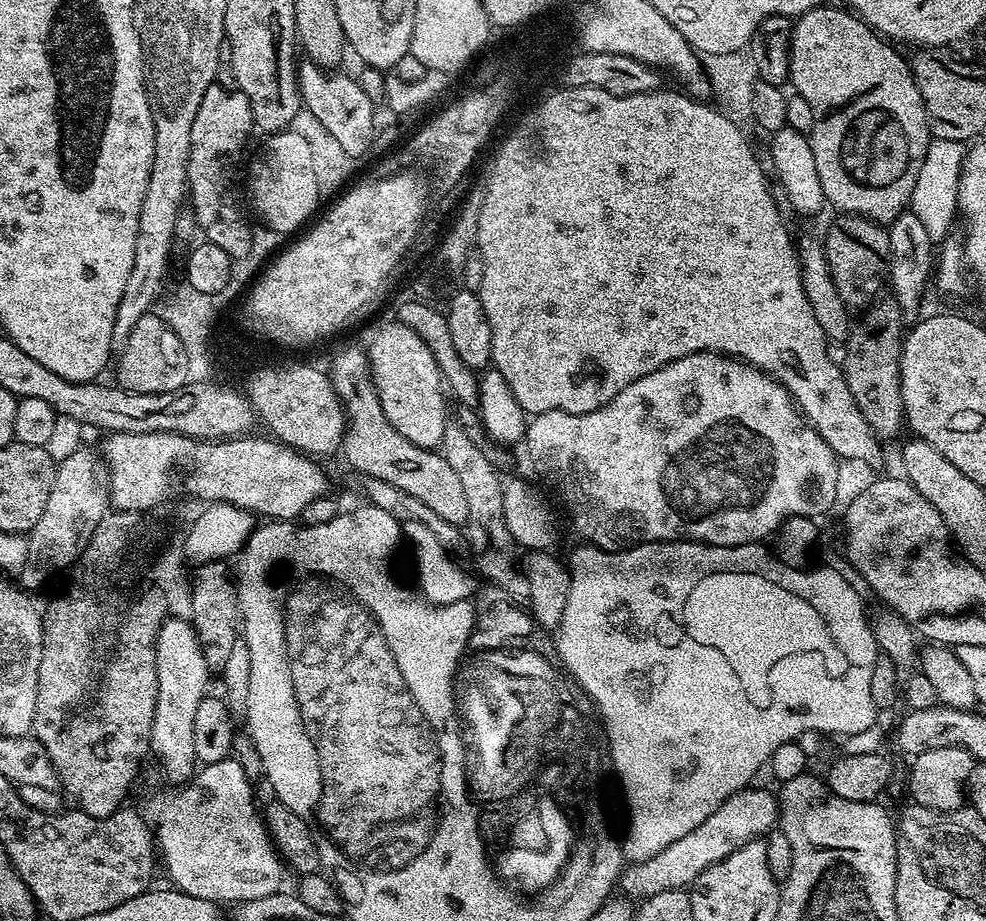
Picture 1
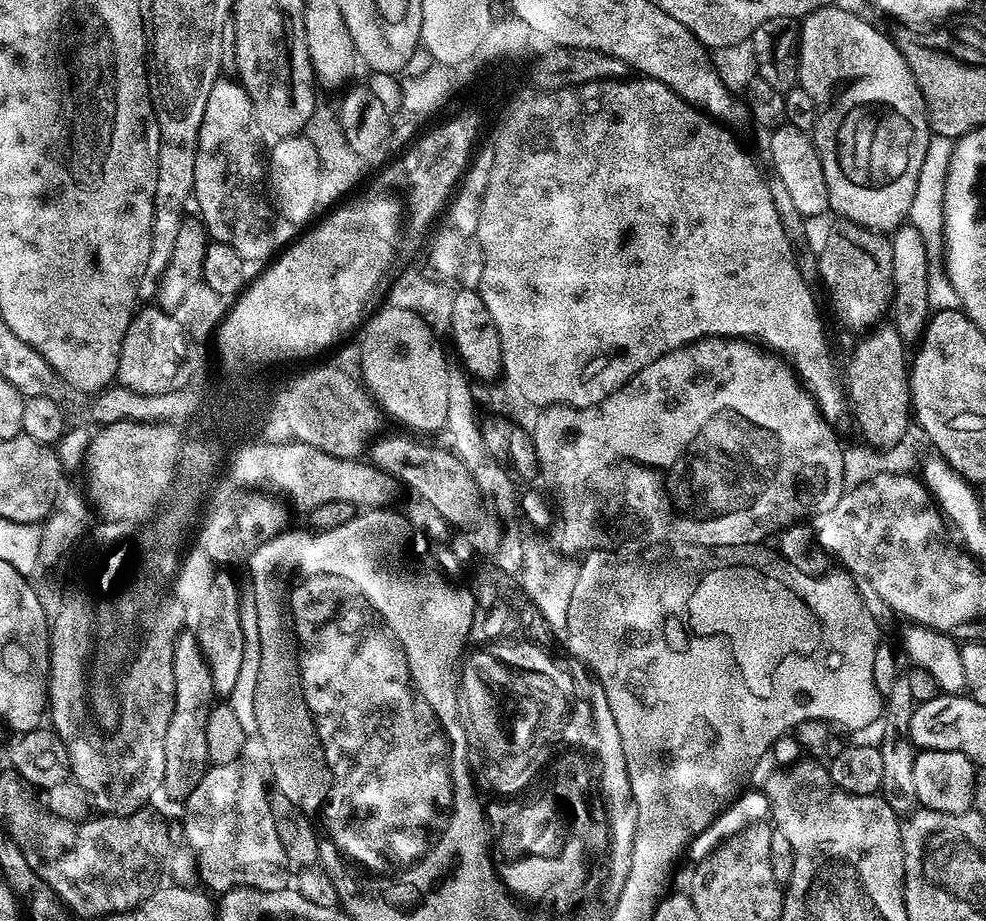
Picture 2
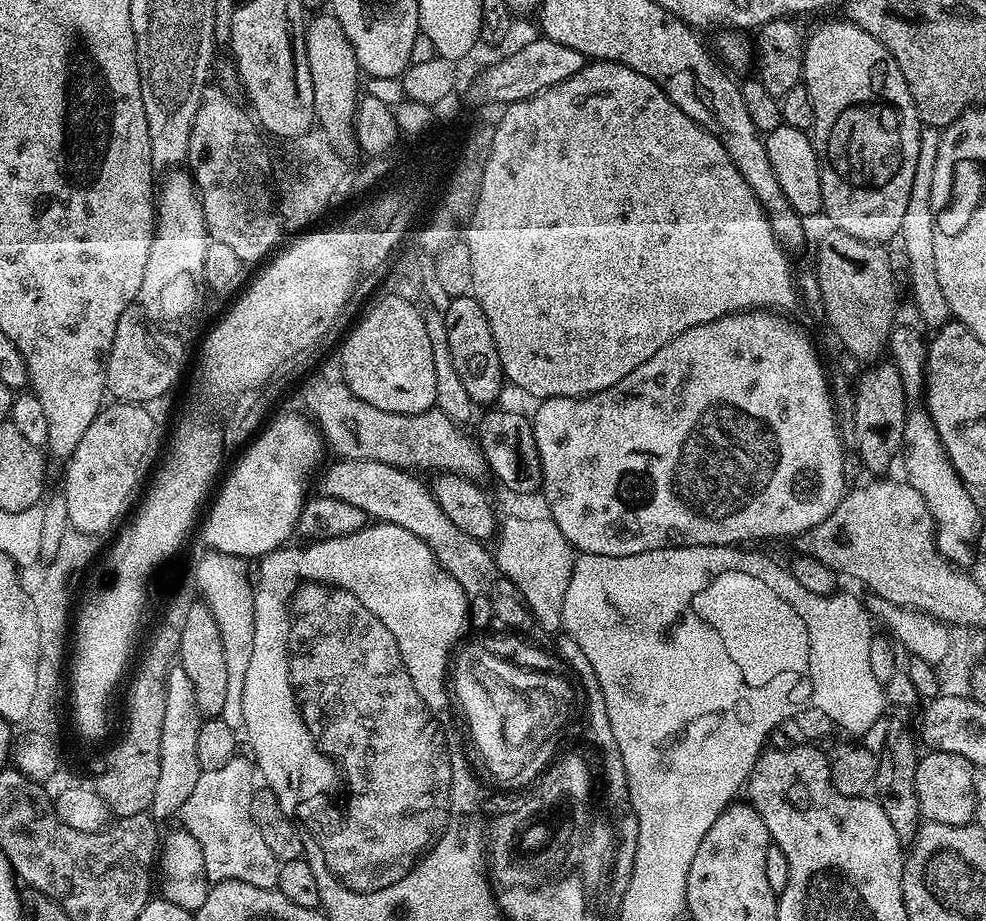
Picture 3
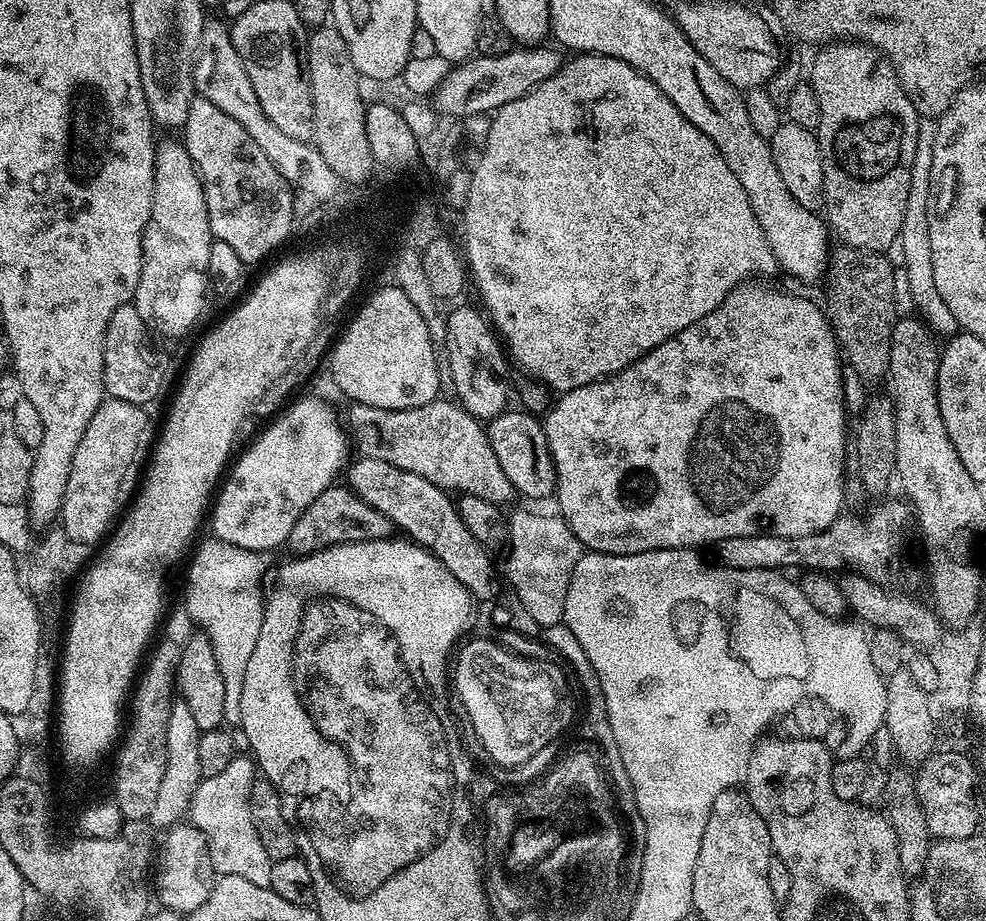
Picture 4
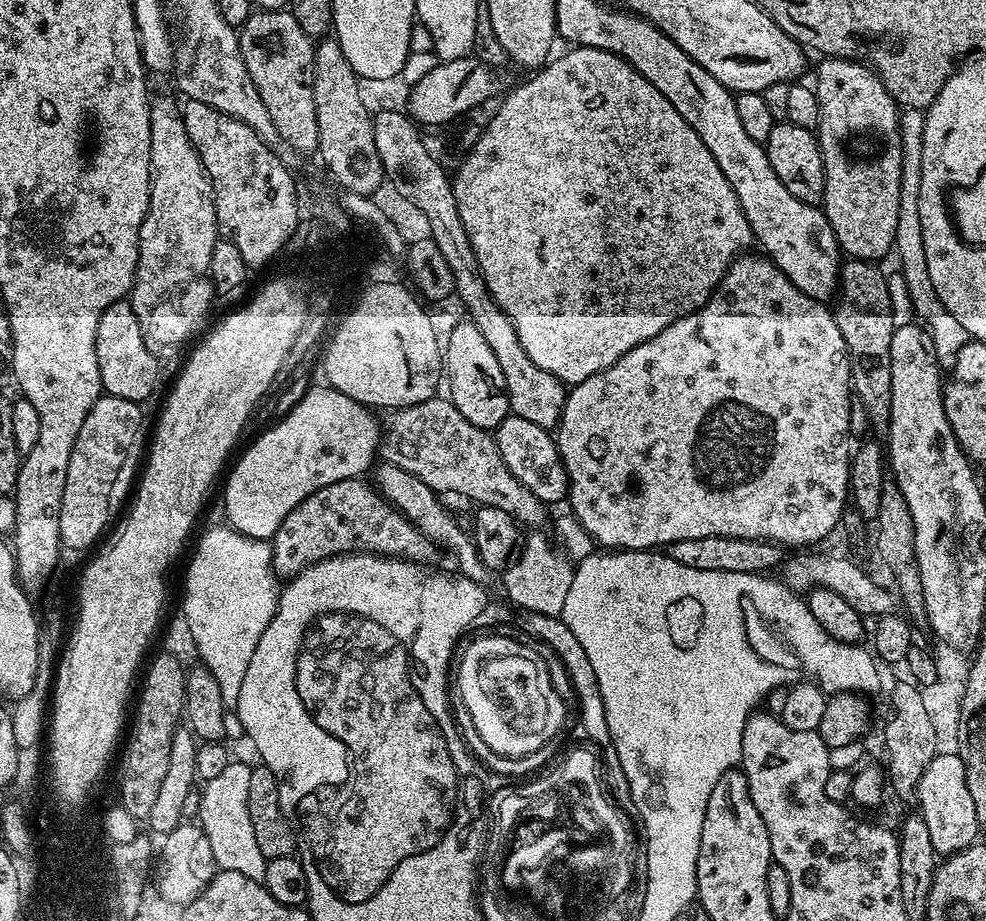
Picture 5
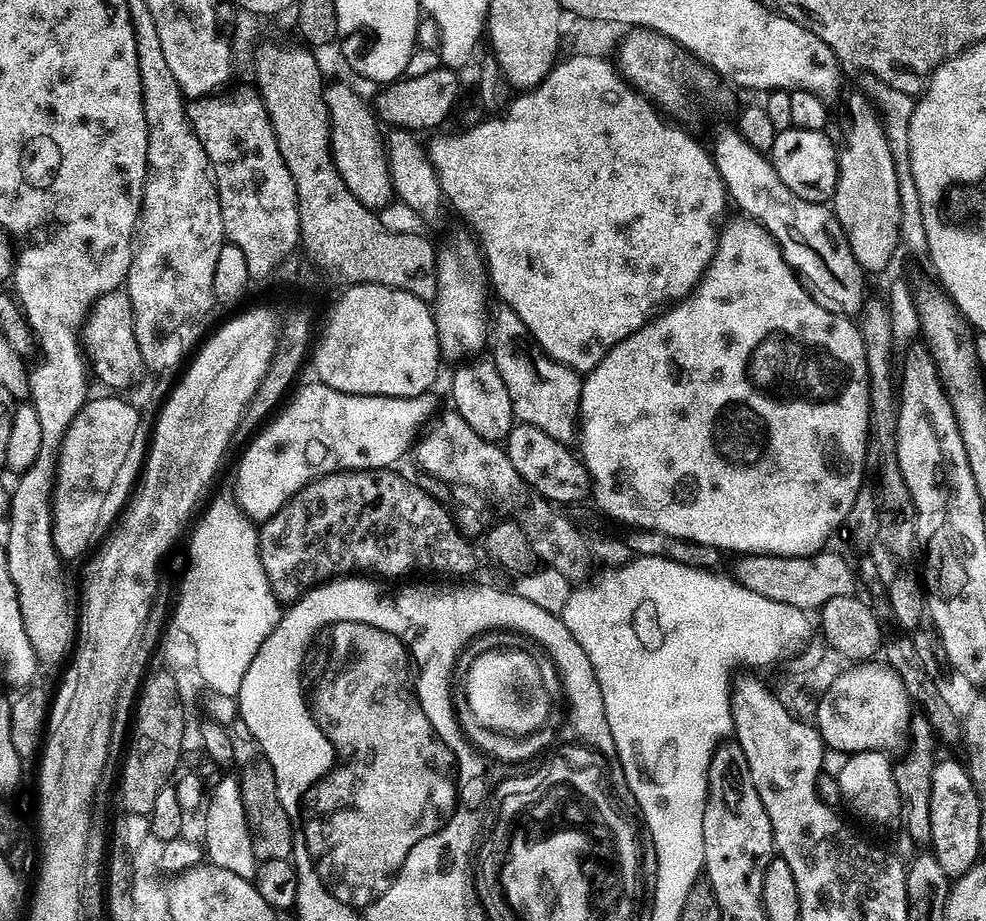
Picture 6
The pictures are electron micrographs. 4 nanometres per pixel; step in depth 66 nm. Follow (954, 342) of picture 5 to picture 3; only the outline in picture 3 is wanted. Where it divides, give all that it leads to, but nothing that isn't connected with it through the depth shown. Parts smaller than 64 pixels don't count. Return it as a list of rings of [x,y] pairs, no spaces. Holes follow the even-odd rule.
[[[927,126],[920,129],[920,149],[918,150],[918,170],[914,174],[914,186],[910,190],[910,202],[906,205],[906,215],[902,217],[899,243],[904,243],[908,258],[910,284],[912,286],[911,301],[918,306],[918,314],[922,314],[922,322],[930,330],[937,330],[953,319],[950,306],[946,302],[946,294],[942,294],[942,286],[938,282],[938,269],[934,267],[934,226],[936,221],[932,210],[932,187],[934,186],[934,168],[938,162],[941,129]]]

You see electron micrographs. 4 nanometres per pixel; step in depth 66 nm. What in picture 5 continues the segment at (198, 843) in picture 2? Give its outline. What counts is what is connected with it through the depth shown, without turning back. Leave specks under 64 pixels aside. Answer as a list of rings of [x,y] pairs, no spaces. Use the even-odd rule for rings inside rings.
[[[229,762],[218,778],[213,778],[203,785],[204,793],[200,796],[200,819],[198,824],[204,830],[206,838],[210,840],[210,850],[217,869],[234,874],[246,874],[246,878],[263,881],[268,861],[265,860],[262,850],[258,850],[258,841],[254,838],[254,825],[250,822],[250,774],[253,765],[236,764]]]

